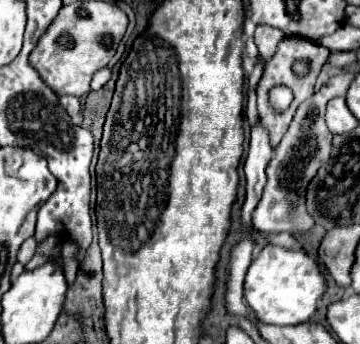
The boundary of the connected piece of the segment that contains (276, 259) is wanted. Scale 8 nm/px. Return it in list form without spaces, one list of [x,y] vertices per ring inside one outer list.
[[[266,244],[262,248],[262,252],[252,260],[244,282],[244,298],[252,314],[258,316],[260,322],[276,326],[308,322],[324,292],[326,278],[318,268],[316,258],[302,248],[284,248],[276,244]]]

